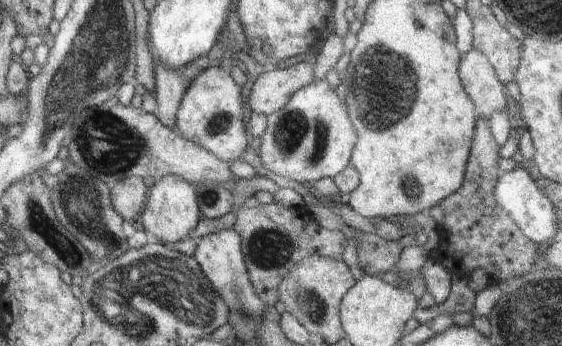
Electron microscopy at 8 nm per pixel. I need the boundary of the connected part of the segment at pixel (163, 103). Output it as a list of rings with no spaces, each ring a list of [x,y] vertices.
[[[206,55],[179,67],[167,67],[155,58],[155,86],[154,96],[157,108],[154,114],[167,126],[174,127],[177,110],[181,98],[184,96],[189,84],[205,69],[213,64]]]

